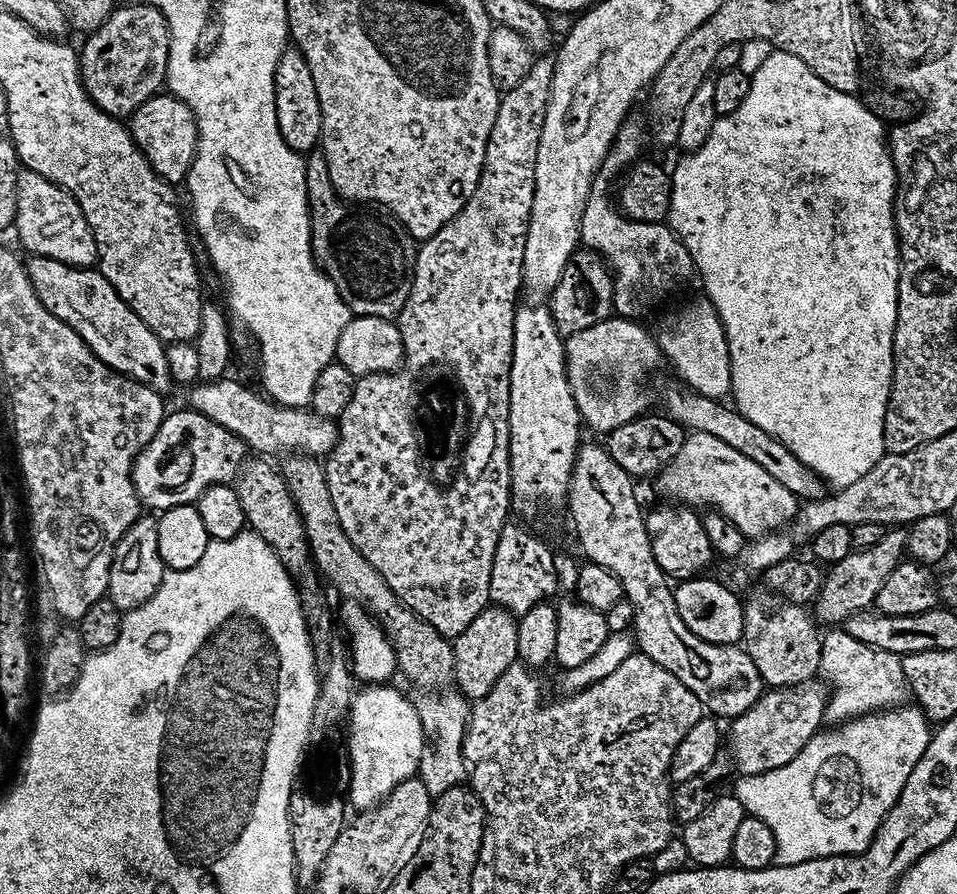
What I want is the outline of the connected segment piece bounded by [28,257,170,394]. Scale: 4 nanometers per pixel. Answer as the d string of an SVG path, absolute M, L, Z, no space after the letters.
M35 257L28 264L29 279L53 319L75 324L73 331L87 342L96 357L124 376L148 384L161 394L170 388L170 362L165 341L110 286L95 269L71 269L48 257Z

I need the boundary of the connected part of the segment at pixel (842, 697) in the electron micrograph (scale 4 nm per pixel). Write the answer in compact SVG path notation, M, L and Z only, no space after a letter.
M832 630L825 635L823 644L823 656L820 663L821 675L829 684L832 695L829 695L825 723L830 726L838 726L840 722L860 716L868 712L881 711L888 703L890 706L900 706L906 698L909 699L910 689L905 678L905 672L900 672L902 666L898 666L898 672L886 674L878 672L880 664L876 656L872 654L872 647L860 643L851 638L846 630Z

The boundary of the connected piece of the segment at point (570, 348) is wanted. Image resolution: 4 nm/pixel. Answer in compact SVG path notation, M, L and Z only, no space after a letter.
M616 316L613 320L597 321L594 324L567 339L568 380L585 425L600 432L602 436L607 436L622 426L630 425L647 415L653 415L667 395L678 392L679 383L666 382L666 374L662 368L663 352L660 351L655 337L638 325L640 323L630 318Z

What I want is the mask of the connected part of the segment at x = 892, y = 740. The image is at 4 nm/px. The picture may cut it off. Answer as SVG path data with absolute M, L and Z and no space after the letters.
M917 706L906 709L891 711L894 712L892 714L879 713L878 728L852 728L845 732L844 746L850 750L850 762L854 768L843 770L842 779L838 782L832 800L818 802L817 796L811 792L808 784L813 782L813 776L826 771L829 762L838 756L838 730L834 728L817 733L787 768L765 772L762 776L737 779L734 795L740 800L745 813L749 817L760 819L774 832L774 838L777 839L775 863L779 867L793 868L814 860L837 860L864 854L868 841L871 841L870 836L873 836L876 828L882 824L882 819L888 814L886 806L895 805L896 799L905 795L909 778L913 776L918 762L925 756L932 743L932 726L922 709Z

